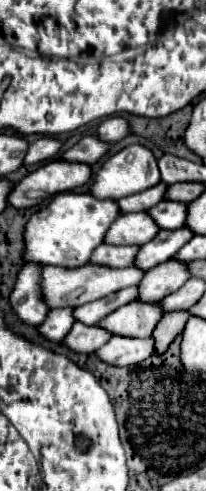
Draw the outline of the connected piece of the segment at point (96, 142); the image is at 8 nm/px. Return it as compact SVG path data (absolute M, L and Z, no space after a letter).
M90 134L90 136L84 136L76 146L72 146L70 150L66 150L62 158L68 160L68 162L96 164L110 148L112 148L112 144L106 144L96 134Z

